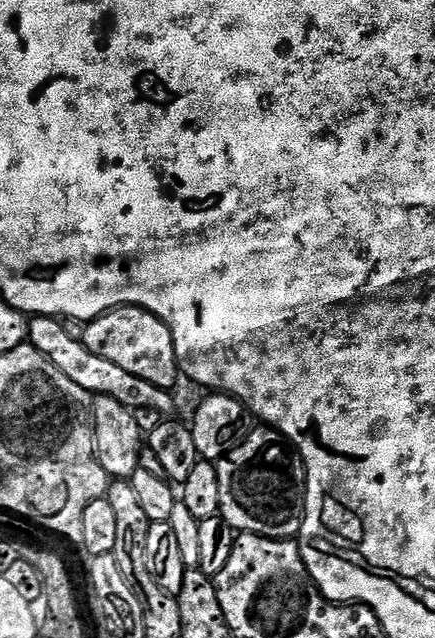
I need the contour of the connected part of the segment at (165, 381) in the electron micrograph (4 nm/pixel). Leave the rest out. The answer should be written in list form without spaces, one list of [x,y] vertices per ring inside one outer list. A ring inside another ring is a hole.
[[[112,308],[85,324],[81,343],[91,350],[91,354],[99,354],[99,358],[107,358],[107,362],[115,362],[127,374],[135,374],[135,378],[143,378],[157,388],[173,390],[179,377],[177,355],[173,345],[171,330],[155,314],[142,308]]]

